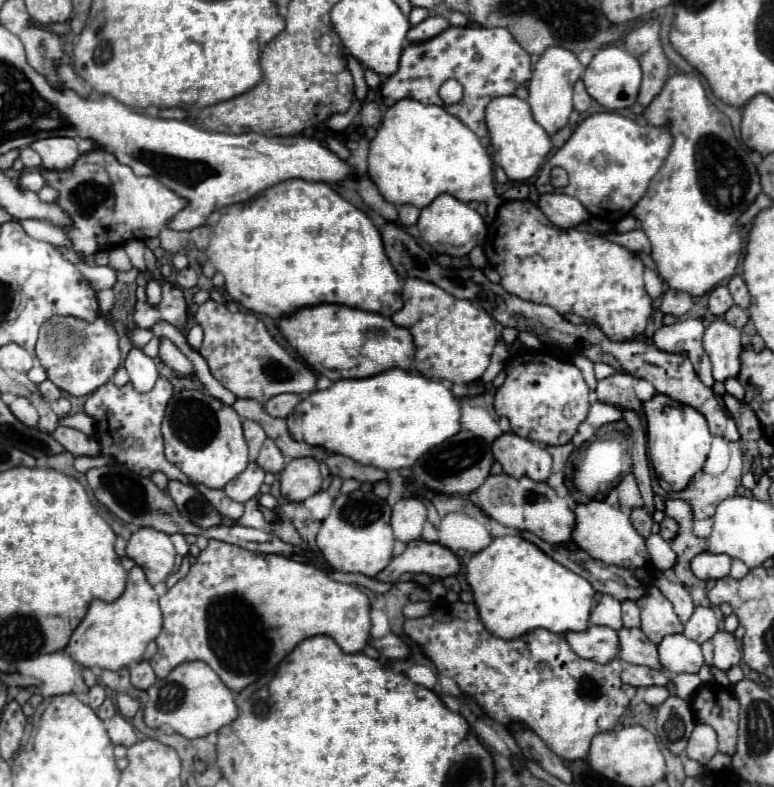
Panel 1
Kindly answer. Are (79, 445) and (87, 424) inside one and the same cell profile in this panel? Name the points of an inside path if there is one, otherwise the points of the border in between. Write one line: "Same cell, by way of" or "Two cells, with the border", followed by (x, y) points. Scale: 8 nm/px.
Two cells, with the border (59, 425), (75, 428), (80, 432), (84, 432), (84, 434), (87, 434), (89, 437), (93, 437)

